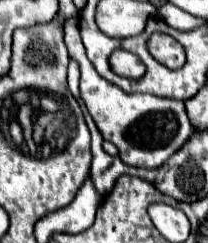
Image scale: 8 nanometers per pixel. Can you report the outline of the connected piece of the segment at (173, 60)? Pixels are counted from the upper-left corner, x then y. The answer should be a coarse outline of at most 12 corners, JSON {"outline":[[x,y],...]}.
{"outline":[[153,33],[150,55],[164,67],[179,69],[184,48],[172,37]]}

